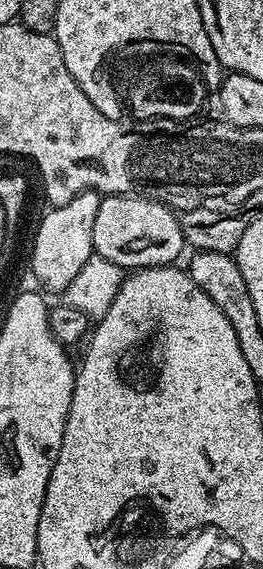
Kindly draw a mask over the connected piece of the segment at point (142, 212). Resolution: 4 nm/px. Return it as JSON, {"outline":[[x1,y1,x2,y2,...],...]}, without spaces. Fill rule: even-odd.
{"outline":[[112,193,102,197,100,211,96,211,96,224,92,227,92,243,97,256,108,259,108,263,116,263,116,267,123,271,173,265,179,260,177,257,181,255,182,249,187,248,179,214,163,201,140,197,136,193]]}

